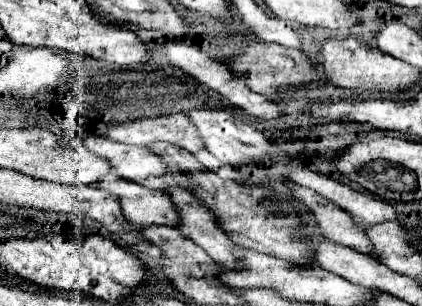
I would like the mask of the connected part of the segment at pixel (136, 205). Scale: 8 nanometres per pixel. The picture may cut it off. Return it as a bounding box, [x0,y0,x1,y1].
[93,180,177,228]

